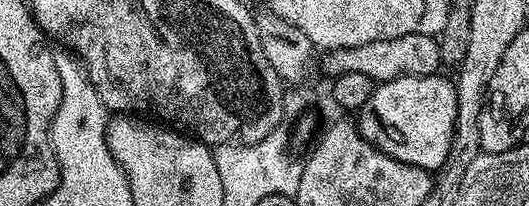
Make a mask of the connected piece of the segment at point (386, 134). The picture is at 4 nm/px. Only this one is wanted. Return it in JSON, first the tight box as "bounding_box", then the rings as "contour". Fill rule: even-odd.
{"bounding_box":[356,73,456,171],"contour":[[[438,73],[423,77],[397,77],[375,84],[364,107],[357,110],[356,124],[362,138],[392,159],[436,171],[452,147],[456,121],[456,91],[451,78]]]}

